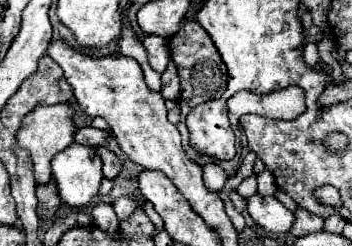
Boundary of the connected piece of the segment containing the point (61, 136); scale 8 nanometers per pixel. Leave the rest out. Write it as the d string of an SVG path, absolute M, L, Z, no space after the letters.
M65 102L53 104L53 106L37 106L35 110L31 110L25 118L23 124L17 132L17 142L21 148L31 152L31 160L33 160L33 172L35 172L35 182L37 184L45 184L51 180L51 158L65 150L75 136L75 124L73 124L73 108Z

